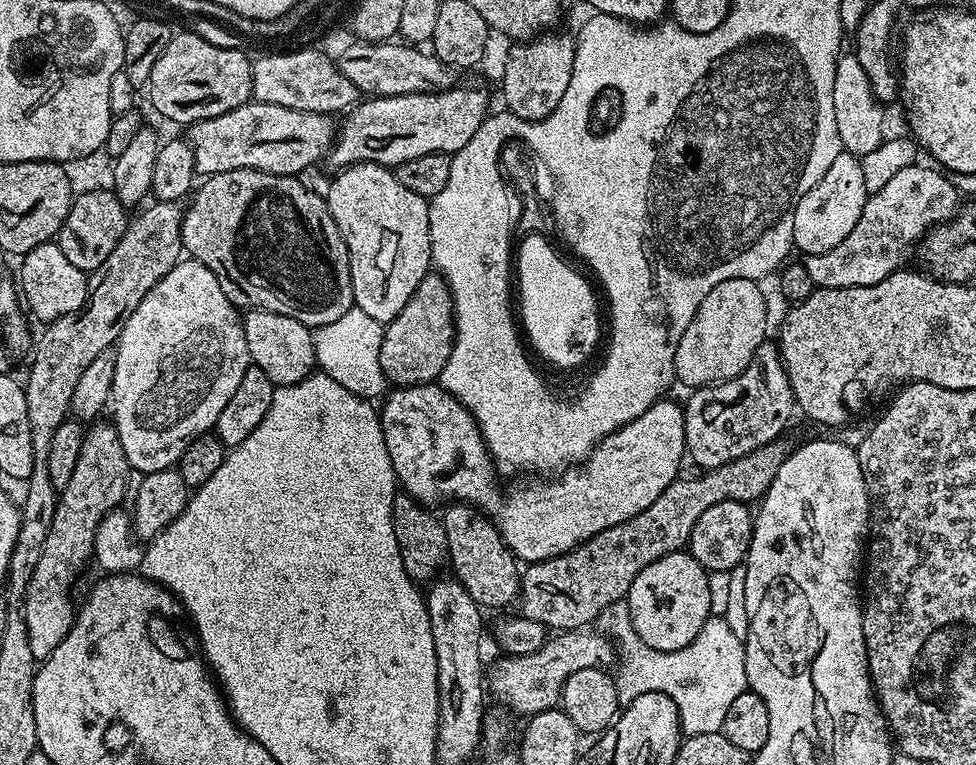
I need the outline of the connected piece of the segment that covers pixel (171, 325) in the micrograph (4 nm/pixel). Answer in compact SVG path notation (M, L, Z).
M191 258L181 259L138 302L138 310L126 318L126 326L122 326L122 334L114 347L116 365L110 420L116 425L128 467L136 474L176 468L193 440L215 429L218 414L226 410L226 402L234 398L242 374L252 364L241 309L222 294L222 286L218 286L214 273Z

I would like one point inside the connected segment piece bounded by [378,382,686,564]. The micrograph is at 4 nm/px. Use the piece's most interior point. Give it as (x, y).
(437, 452)

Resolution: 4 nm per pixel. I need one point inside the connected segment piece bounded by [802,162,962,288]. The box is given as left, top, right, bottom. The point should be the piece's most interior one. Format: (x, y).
(895, 219)

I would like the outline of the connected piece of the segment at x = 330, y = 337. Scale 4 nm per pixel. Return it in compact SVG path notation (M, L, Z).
M353 306L338 322L330 322L326 326L315 329L316 363L319 371L326 373L338 386L346 386L350 394L363 396L365 400L372 402L383 397L386 392L386 381L380 351L382 350L382 338L384 337L384 325L379 324L370 314L362 314L362 310Z

